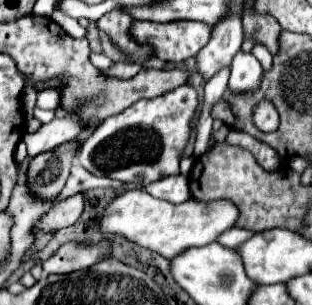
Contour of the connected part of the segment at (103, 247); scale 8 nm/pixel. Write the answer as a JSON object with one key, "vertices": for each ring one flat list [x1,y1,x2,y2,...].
{"vertices":[[67,243,43,263,43,269,45,273,73,273,79,269,87,269,97,261,101,261,107,249,109,249,107,243,99,243,99,245]]}

